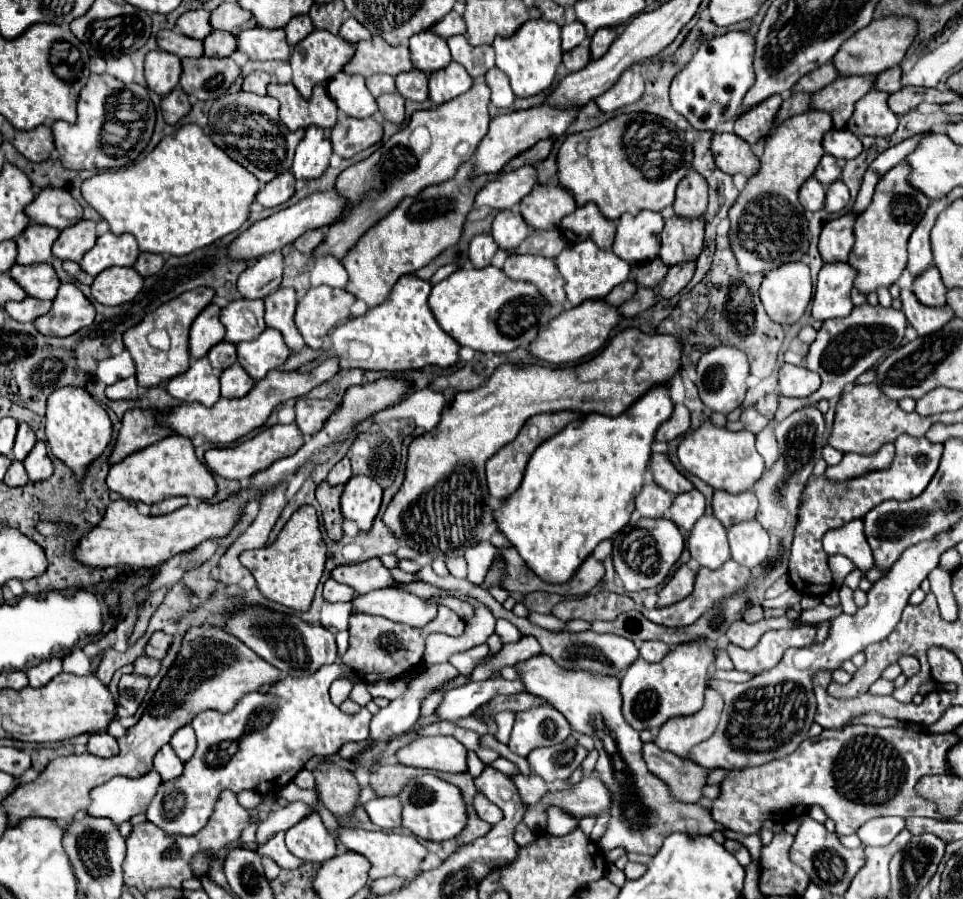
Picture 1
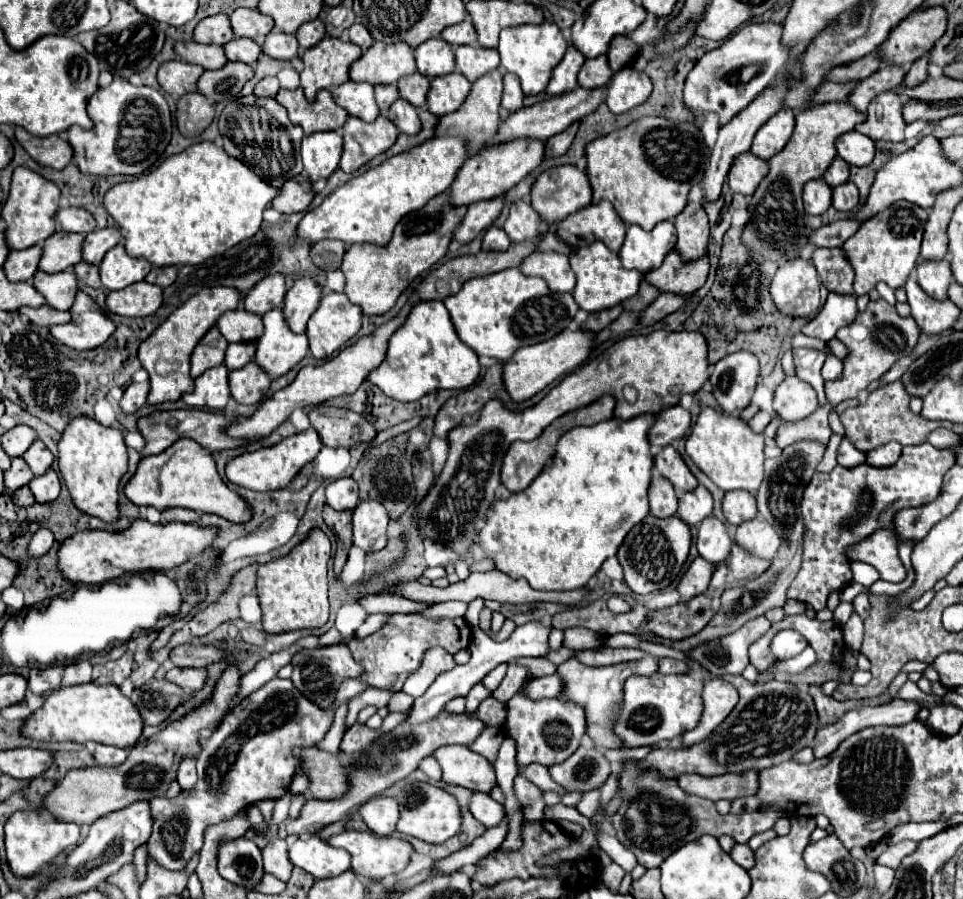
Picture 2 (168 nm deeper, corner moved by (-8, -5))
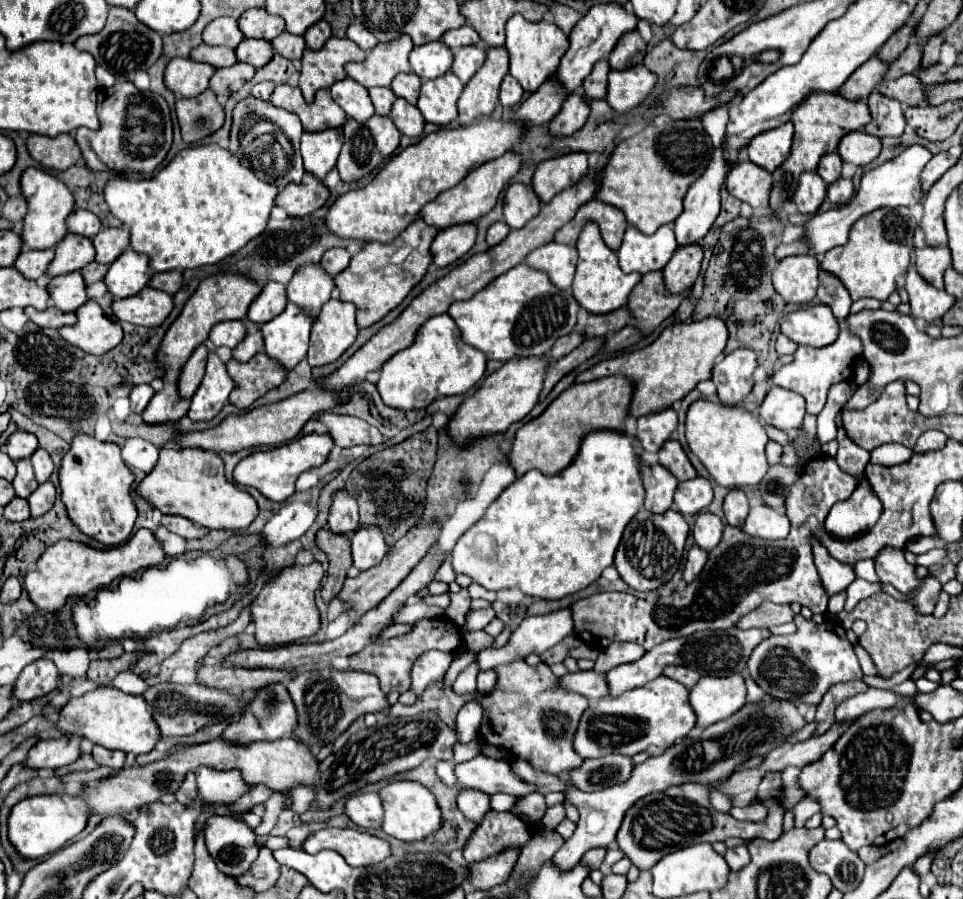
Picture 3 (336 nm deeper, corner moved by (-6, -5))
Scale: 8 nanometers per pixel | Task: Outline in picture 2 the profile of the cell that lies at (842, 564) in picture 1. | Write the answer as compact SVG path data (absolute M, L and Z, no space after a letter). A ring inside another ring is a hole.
M853 561L853 563L851 563L851 569L853 569L853 581L861 583L863 587L871 587L871 585L879 579L877 571L875 571L871 565L867 565L867 563Z

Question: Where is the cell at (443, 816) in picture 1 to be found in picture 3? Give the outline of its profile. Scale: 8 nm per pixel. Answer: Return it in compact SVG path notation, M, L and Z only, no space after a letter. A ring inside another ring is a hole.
M393 781L387 787L383 787L379 791L381 799L383 799L383 807L385 807L385 817L383 817L383 831L395 839L401 841L421 841L425 837L435 835L441 825L443 825L443 817L441 817L441 809L437 805L435 795L423 787L417 781Z

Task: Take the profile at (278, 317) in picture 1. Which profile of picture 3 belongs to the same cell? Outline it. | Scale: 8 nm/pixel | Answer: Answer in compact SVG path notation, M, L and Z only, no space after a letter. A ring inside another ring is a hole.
M307 263L307 267L299 267L299 271L295 271L293 279L287 283L287 299L301 307L305 315L317 319L323 303L331 299L333 287L333 277L329 277L323 267Z

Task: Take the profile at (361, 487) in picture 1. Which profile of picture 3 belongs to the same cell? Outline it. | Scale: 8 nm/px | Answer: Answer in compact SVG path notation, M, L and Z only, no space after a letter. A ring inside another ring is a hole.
M359 525L359 529L353 533L351 547L353 547L353 565L359 567L361 571L379 565L383 555L387 553L383 531L377 525Z

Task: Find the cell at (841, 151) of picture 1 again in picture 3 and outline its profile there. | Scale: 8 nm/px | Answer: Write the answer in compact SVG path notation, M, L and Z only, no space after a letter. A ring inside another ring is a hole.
M851 131L847 133L837 147L837 153L843 161L853 165L867 165L871 163L881 151L879 137L867 135L865 131Z

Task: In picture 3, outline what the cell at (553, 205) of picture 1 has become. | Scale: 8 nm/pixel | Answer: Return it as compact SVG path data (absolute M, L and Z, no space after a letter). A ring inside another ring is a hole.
M569 153L563 157L543 161L531 181L533 191L539 195L539 201L549 203L563 189L573 187L587 175L587 155Z

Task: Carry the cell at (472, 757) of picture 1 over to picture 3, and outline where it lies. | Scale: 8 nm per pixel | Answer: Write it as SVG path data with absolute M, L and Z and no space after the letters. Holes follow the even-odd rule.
M505 793L491 795L491 809L495 809L495 811L509 811L513 805L515 805L513 795L505 795Z

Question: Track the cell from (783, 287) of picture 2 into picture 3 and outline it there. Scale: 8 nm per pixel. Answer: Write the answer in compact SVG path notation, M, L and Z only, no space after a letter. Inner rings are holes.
M813 255L781 259L773 271L773 287L785 303L811 303L817 295L817 259Z

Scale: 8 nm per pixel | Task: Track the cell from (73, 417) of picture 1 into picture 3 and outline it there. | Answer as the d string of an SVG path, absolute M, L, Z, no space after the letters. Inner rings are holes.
M85 433L73 437L71 449L63 455L59 467L61 501L65 503L69 517L83 533L105 545L119 545L131 535L137 519L137 509L129 495L133 481L135 477L121 459L119 445L97 441L93 435Z

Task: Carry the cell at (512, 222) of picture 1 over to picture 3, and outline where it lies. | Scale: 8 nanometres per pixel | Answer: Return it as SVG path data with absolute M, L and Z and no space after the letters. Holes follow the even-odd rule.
M509 185L505 191L505 223L511 229L525 227L535 215L539 215L541 203L537 195L531 191L531 187L525 185Z

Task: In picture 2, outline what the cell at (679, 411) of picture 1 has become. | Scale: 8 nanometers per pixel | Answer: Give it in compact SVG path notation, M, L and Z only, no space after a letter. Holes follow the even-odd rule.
M681 405L669 407L655 415L655 423L647 433L647 439L655 447L671 445L673 441L681 439L691 427L691 415Z

